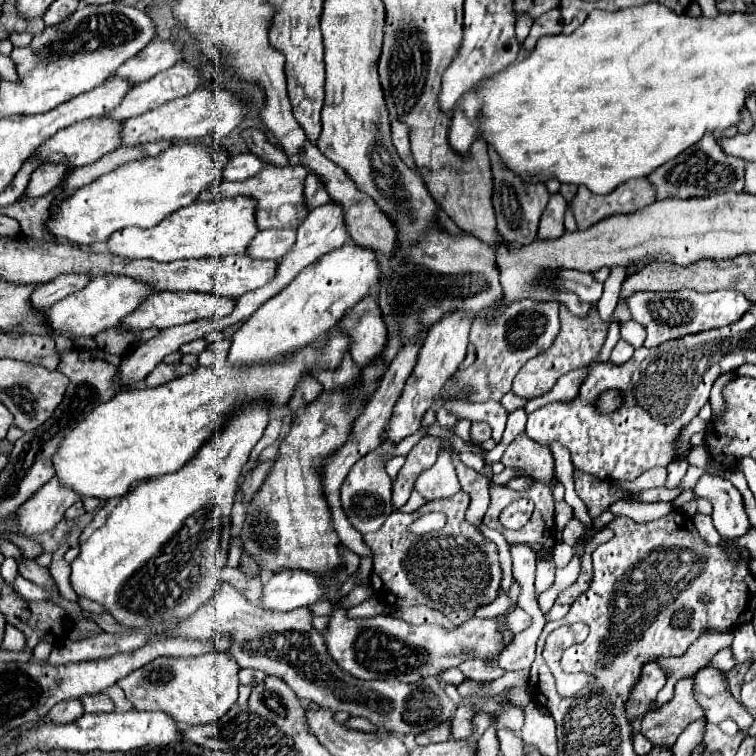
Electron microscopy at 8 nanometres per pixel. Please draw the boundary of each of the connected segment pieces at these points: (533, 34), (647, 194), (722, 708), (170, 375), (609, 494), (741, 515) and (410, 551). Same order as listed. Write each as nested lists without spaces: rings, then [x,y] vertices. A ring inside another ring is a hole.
[[[554,12],[554,14],[542,14],[542,16],[538,16],[536,20],[534,20],[534,26],[532,26],[532,30],[530,30],[530,34],[528,34],[528,38],[524,40],[524,46],[526,46],[526,50],[534,50],[534,46],[536,46],[536,42],[542,38],[542,36],[548,36],[548,32],[550,30],[554,30],[556,34],[562,30],[562,24],[560,24],[560,14],[558,12]]]
[[[636,178],[620,184],[618,188],[614,188],[614,192],[606,196],[598,196],[590,192],[586,186],[578,186],[578,192],[572,200],[572,208],[578,230],[586,230],[606,216],[628,214],[652,202],[654,202],[652,184],[646,178]]]
[[[704,666],[694,674],[694,698],[704,708],[704,716],[708,718],[708,722],[720,724],[722,720],[730,718],[744,734],[754,722],[754,716],[732,696],[728,676],[712,666]]]
[[[160,362],[160,364],[148,374],[148,378],[144,380],[144,384],[146,384],[146,386],[160,386],[160,384],[164,384],[164,382],[170,382],[170,380],[182,376],[182,374],[188,374],[190,370],[192,370],[192,366],[182,364],[182,362],[178,362],[178,364],[164,364],[164,362]]]
[[[574,470],[574,484],[576,484],[578,496],[588,506],[588,512],[592,518],[598,516],[600,512],[604,512],[612,502],[624,500],[630,496],[630,492],[616,492],[608,482],[598,480],[598,478],[578,472],[578,470]]]
[[[704,474],[694,486],[694,498],[684,504],[682,512],[693,516],[697,512],[696,500],[706,498],[714,506],[714,526],[726,538],[736,538],[746,534],[750,528],[748,516],[744,512],[744,502],[740,492],[724,478]]]
[[[460,490],[452,498],[430,502],[412,514],[392,512],[380,530],[364,534],[364,542],[372,550],[374,560],[370,586],[380,600],[398,608],[424,604],[440,610],[452,624],[460,626],[470,620],[480,606],[498,598],[502,582],[498,548],[466,522],[468,504],[470,496]],[[432,510],[446,514],[446,526],[424,536],[408,534],[408,526]]]

